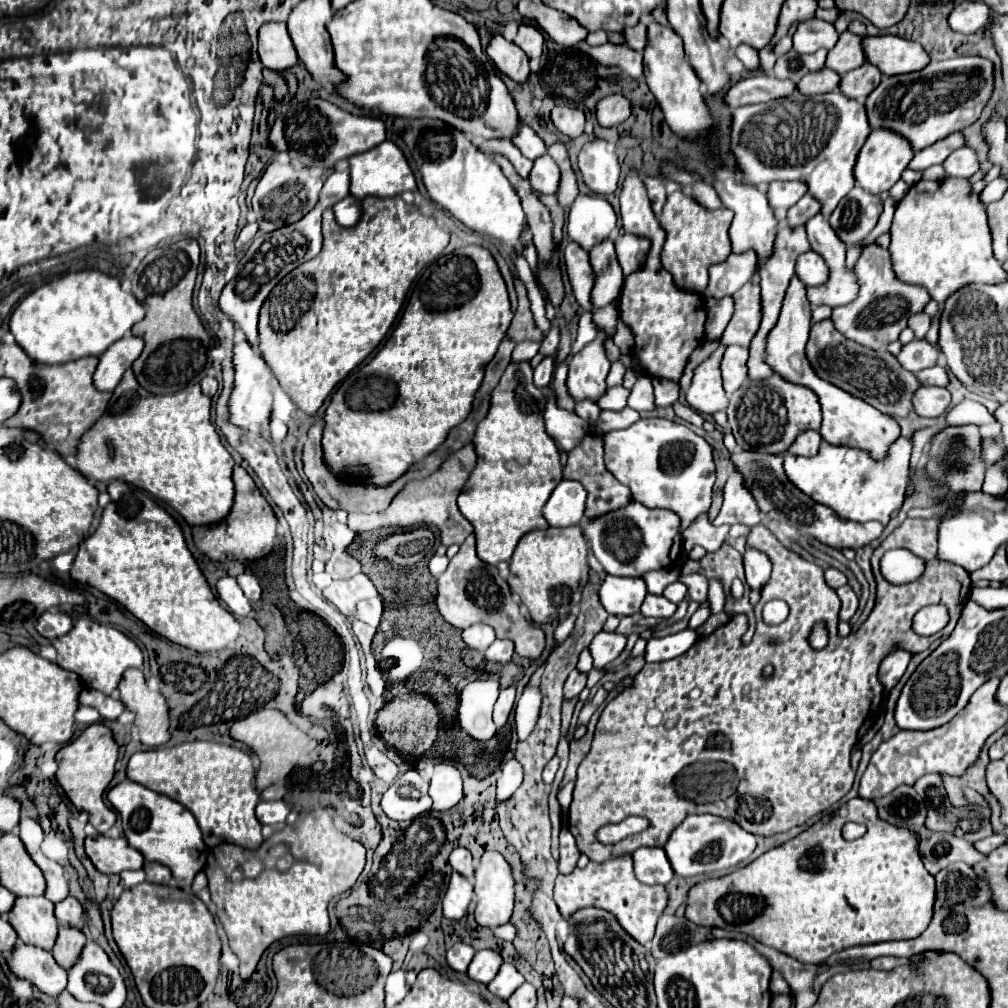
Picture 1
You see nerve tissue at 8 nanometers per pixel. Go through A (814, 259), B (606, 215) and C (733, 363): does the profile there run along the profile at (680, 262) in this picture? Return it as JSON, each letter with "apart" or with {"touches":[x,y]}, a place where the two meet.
{"A":"apart","B":"apart","C":"apart"}

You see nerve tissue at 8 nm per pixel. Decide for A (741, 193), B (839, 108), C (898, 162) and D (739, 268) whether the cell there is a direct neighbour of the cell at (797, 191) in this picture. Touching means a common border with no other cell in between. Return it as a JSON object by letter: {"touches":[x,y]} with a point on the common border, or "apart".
{"A":{"touches":[769,202]},"B":{"touches":[791,180]},"C":"apart","D":"apart"}

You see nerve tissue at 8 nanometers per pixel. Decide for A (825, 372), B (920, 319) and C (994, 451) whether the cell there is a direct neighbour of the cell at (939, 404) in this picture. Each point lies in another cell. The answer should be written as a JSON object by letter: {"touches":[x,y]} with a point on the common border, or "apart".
{"A":{"touches":[913,396]},"B":"apart","C":"apart"}

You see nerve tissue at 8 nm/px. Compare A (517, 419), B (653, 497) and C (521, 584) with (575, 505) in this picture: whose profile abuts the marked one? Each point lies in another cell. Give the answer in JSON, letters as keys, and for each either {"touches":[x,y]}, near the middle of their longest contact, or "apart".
{"A":{"touches":[545,504]},"B":"apart","C":{"touches":[563,527]}}

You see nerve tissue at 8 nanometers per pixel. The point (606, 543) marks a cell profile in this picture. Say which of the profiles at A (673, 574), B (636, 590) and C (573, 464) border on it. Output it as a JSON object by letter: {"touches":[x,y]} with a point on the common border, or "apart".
{"A":{"touches":[657,569]},"B":{"touches":[623,576]},"C":{"touches":[611,511]}}

